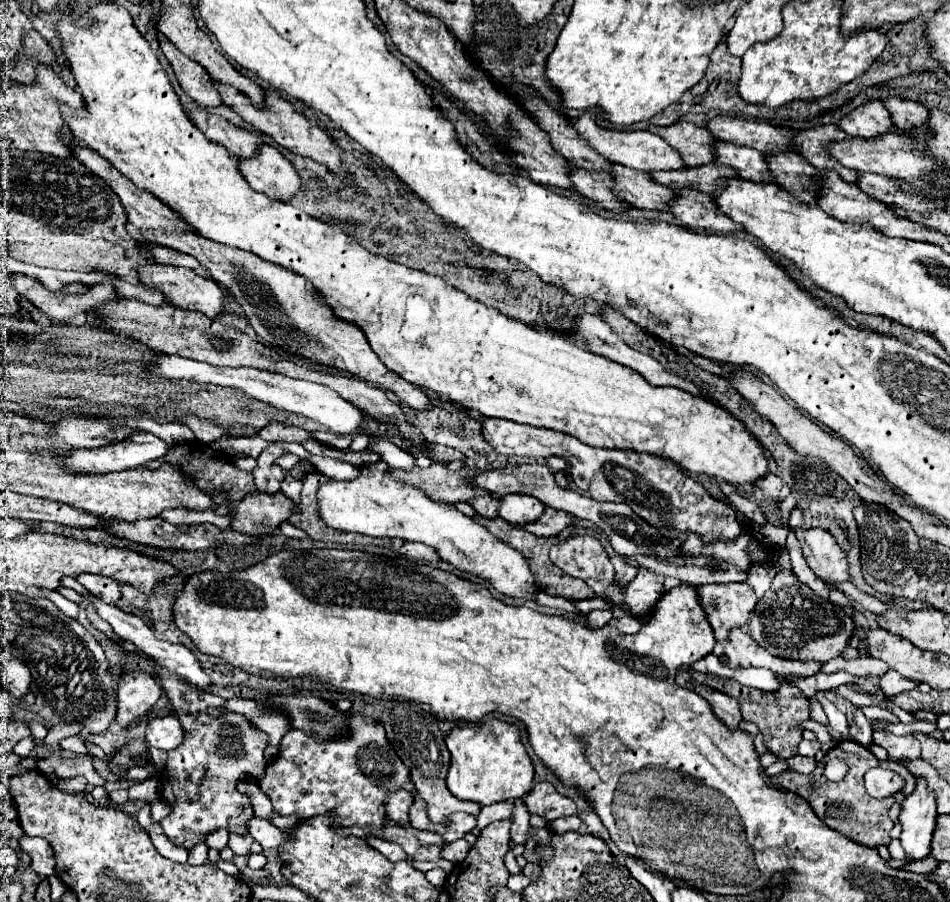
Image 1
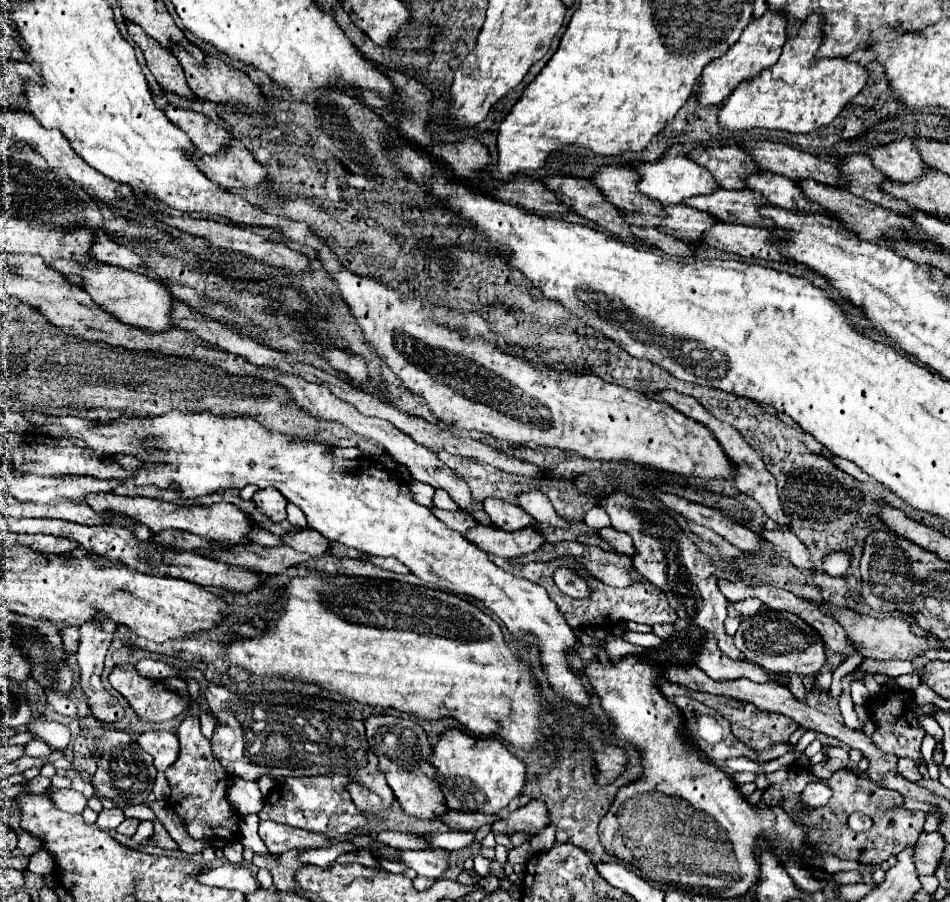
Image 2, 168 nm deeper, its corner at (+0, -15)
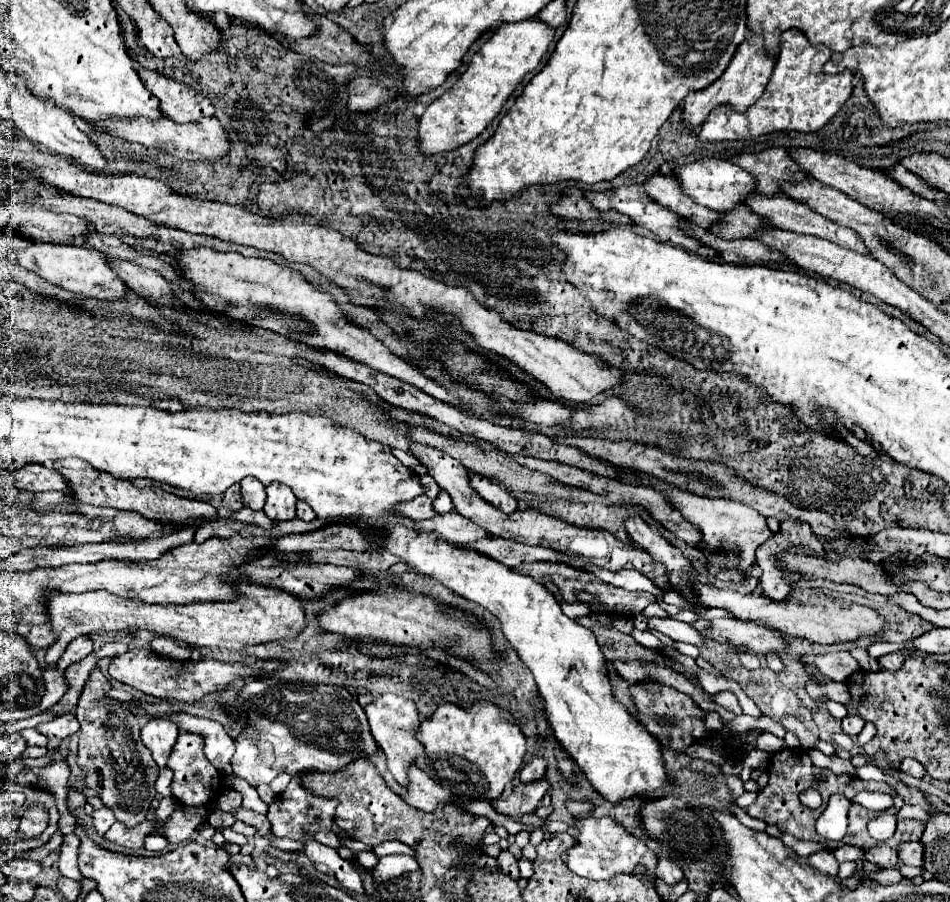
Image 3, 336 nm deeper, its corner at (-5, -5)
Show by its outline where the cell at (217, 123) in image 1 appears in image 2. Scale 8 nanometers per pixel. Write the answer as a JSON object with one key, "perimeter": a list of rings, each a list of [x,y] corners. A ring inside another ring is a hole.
{"perimeter":[[[173,103],[165,105],[165,115],[169,117],[169,121],[173,125],[177,125],[181,131],[187,133],[189,141],[203,153],[217,153],[223,149],[223,145],[233,137],[227,129],[215,125],[213,121],[209,121],[207,117],[203,117],[201,113],[177,107]]]}

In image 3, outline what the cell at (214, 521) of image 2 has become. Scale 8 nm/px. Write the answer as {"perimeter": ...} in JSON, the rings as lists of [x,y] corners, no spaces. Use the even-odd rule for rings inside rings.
{"perimeter":[[[78,459],[56,461],[54,469],[58,473],[62,473],[62,477],[66,477],[68,487],[74,493],[74,497],[82,503],[88,503],[88,505],[102,505],[102,507],[122,509],[122,511],[134,511],[142,517],[150,517],[150,519],[158,519],[158,521],[172,521],[172,523],[192,521],[192,523],[204,525],[218,515],[216,509],[206,501],[178,497],[178,495],[162,491],[158,487],[138,489],[130,481],[118,481],[116,477],[110,477],[110,473],[98,473],[96,469],[90,469],[90,465],[86,465],[86,461],[78,461]]]}

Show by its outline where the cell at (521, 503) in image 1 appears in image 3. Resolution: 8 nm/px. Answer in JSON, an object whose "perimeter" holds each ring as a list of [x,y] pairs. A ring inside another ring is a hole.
{"perimeter":[[[472,475],[472,487],[482,495],[482,499],[492,503],[502,513],[510,515],[518,509],[518,501],[510,495],[510,491],[504,485],[494,483],[484,475]]]}

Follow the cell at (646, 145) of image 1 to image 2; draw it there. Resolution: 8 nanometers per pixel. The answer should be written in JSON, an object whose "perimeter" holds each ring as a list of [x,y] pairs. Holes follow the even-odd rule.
{"perimeter":[[[665,155],[665,157],[661,157],[661,159],[655,161],[655,163],[637,163],[637,165],[633,165],[633,169],[641,175],[641,181],[637,183],[639,189],[641,189],[645,195],[649,195],[649,197],[661,201],[663,205],[679,205],[679,203],[683,203],[687,197],[709,195],[709,193],[713,193],[713,191],[719,189],[719,185],[717,185],[717,181],[713,179],[713,175],[711,175],[705,167],[701,167],[701,165],[697,165],[695,161],[691,161],[689,157]]]}

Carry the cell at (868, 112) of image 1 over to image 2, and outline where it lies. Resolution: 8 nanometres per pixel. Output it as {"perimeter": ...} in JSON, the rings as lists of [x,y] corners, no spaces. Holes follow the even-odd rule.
{"perimeter":[[[907,137],[897,143],[891,143],[887,147],[873,149],[869,153],[869,157],[871,157],[873,165],[883,171],[883,175],[887,175],[893,181],[901,181],[901,183],[917,181],[929,169],[927,163],[917,153],[913,141]]]}

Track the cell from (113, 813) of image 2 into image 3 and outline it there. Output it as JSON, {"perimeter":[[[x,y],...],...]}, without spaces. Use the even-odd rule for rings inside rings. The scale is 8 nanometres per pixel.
{"perimeter":[[[108,807],[96,809],[96,811],[92,813],[92,817],[94,817],[94,827],[96,827],[96,831],[98,831],[98,833],[102,833],[102,835],[104,835],[104,833],[112,827],[112,823],[116,821],[114,811],[112,811],[112,809],[108,809]]]}

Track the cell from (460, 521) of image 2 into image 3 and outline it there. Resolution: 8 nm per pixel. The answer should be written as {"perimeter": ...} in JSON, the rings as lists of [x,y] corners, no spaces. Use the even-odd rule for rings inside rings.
{"perimeter":[[[418,495],[418,497],[414,497],[414,501],[402,503],[398,507],[398,511],[406,517],[412,517],[412,519],[432,519],[432,517],[440,515],[440,513],[434,511],[432,499],[428,495]]]}

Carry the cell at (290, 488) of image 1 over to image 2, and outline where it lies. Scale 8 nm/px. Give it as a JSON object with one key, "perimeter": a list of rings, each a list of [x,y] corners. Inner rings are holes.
{"perimeter":[[[293,503],[287,505],[287,521],[289,521],[293,527],[299,527],[299,529],[305,529],[305,527],[307,527],[305,515],[303,515]]]}

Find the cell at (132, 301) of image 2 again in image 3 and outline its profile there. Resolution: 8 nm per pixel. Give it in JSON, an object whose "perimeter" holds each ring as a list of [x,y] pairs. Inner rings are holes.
{"perimeter":[[[34,243],[28,249],[16,251],[12,255],[12,259],[16,259],[16,263],[20,263],[24,269],[40,275],[42,279],[46,279],[70,293],[80,293],[84,297],[92,297],[92,299],[100,299],[100,301],[126,301],[128,287],[110,267],[108,257],[104,253],[100,253],[98,249],[76,247],[76,245]]]}

